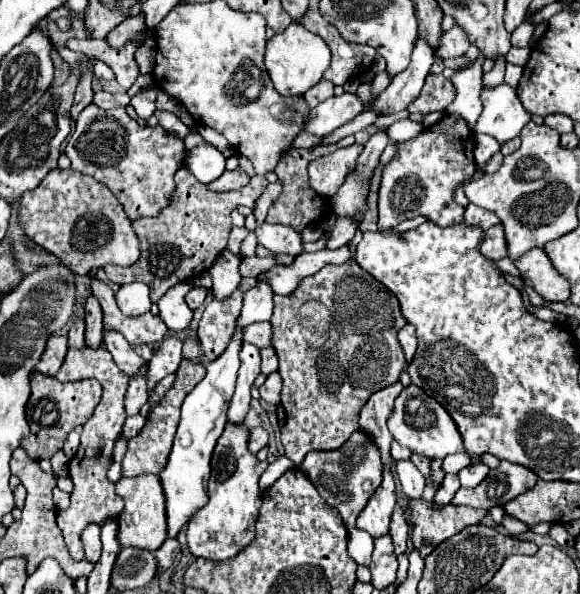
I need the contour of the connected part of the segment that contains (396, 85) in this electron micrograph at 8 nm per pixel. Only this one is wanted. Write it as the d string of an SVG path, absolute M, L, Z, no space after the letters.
M418 38L416 48L412 52L412 62L408 68L394 76L392 84L372 102L370 110L378 116L390 116L396 112L402 112L408 108L410 102L414 102L424 86L424 78L430 72L430 66L434 64L434 50L426 46L422 38Z

